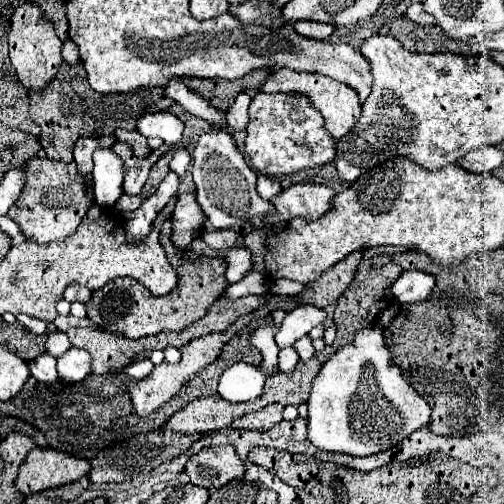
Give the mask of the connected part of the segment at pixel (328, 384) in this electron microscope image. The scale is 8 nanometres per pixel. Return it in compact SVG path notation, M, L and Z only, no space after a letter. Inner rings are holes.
M379 328L361 330L351 344L343 346L333 358L327 360L327 364L313 380L307 406L309 406L307 428L311 444L325 452L339 452L351 456L371 456L381 450L387 450L395 442L415 432L417 428L425 426L431 416L429 404L411 388L411 384L403 378L397 364L393 364L393 358L385 348L385 340Z

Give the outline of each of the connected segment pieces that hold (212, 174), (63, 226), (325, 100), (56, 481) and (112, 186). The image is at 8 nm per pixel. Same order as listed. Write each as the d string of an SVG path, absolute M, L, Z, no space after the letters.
M211 130L207 136L201 136L195 150L193 150L193 164L191 164L191 174L193 174L193 182L195 182L195 196L197 196L197 204L201 206L201 210L205 212L207 220L211 222L213 228L233 228L233 226L243 226L247 222L251 222L255 216L259 214L273 214L275 208L271 204L267 204L267 200L263 200L257 190L255 190L255 170L251 170L241 152L237 150L231 134L227 134L225 130Z
M35 156L27 166L27 184L19 196L19 200L11 206L7 216L15 220L25 238L37 244L47 244L53 240L65 240L71 236L93 204L93 188L91 176L83 176L75 170L75 162L55 162L49 158Z
M274 68L271 76L261 86L261 91L269 94L278 92L301 92L301 94L307 94L311 98L313 106L323 114L325 128L335 140L345 136L361 116L359 94L355 94L353 88L347 88L347 84L339 84L337 80L331 80L331 78L323 76L323 74L311 74L311 72L307 74L307 72L287 70L287 68Z
M33 448L23 460L17 476L17 490L25 496L43 492L47 488L75 482L91 470L87 460L67 456L51 448Z
M97 148L93 154L93 180L95 180L95 202L101 208L111 208L123 194L125 162L111 152L111 148Z

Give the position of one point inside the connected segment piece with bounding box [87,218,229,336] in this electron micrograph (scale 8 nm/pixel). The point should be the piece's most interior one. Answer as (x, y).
(124, 307)

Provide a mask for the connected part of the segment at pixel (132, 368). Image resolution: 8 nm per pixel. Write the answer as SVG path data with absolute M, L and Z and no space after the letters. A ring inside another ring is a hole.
M143 360L143 362L129 364L127 368L121 368L121 374L127 374L133 380L143 380L143 378L147 378L151 374L151 370L153 370L153 362L151 360Z

